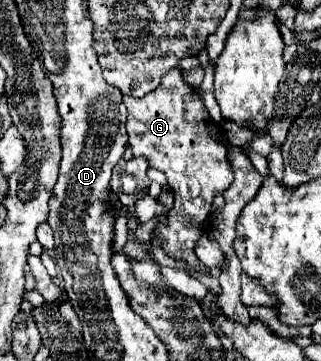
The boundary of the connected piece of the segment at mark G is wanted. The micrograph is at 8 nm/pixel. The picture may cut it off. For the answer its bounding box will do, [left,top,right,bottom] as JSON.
[124,69,234,301]

